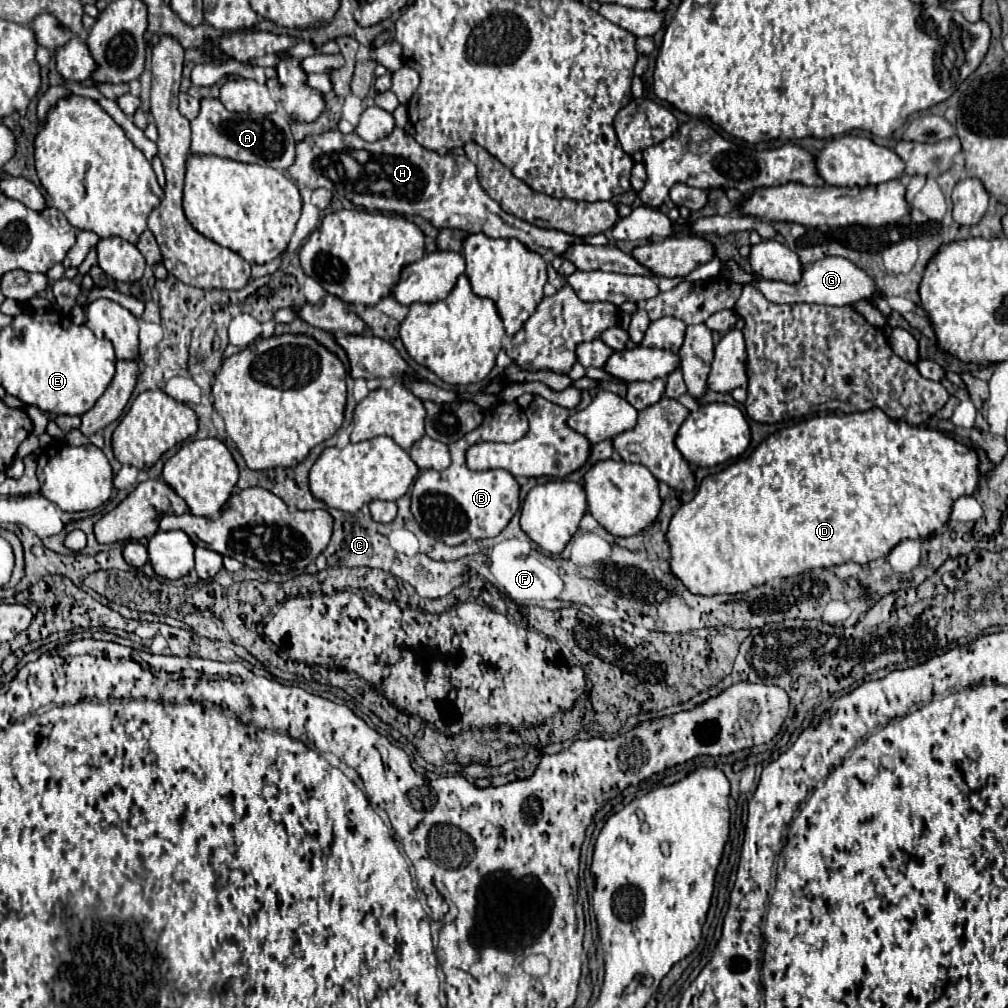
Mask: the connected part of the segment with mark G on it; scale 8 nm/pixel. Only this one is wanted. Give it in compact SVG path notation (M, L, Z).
M828 256L828 258L822 258L820 262L814 262L812 266L804 268L802 270L802 278L800 282L794 282L794 284L788 284L788 282L778 282L778 280L764 280L756 274L750 274L746 272L736 260L726 260L722 264L722 272L720 272L726 280L732 280L732 282L738 282L742 286L750 284L750 286L756 286L770 302L776 302L776 304L796 304L796 302L808 302L808 304L828 304L828 306L846 306L846 304L854 304L858 300L868 300L874 296L876 286L872 282L872 278L860 270L856 264L852 264L850 260L846 258L840 258L840 256Z

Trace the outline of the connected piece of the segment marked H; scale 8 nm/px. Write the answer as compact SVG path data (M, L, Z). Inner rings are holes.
M394 128L388 138L378 142L364 142L356 134L342 134L330 130L320 136L310 136L296 144L296 162L288 168L290 174L308 188L326 186L330 192L338 192L352 204L366 210L394 212L400 216L422 216L436 228L458 228L464 232L484 232L492 238L518 238L530 250L546 254L548 250L562 256L572 242L608 244L604 234L576 238L558 230L546 230L522 222L520 218L506 214L496 200L492 200L480 186L476 166L466 156L446 154L440 156L422 148L402 128Z

